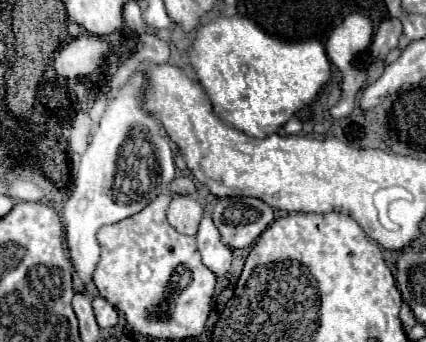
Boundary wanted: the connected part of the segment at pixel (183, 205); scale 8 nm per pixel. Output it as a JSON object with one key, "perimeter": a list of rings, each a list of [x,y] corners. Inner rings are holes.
{"perimeter":[[[174,196],[168,208],[168,222],[180,232],[194,236],[198,232],[198,224],[202,220],[202,206],[198,200],[190,196]]]}

